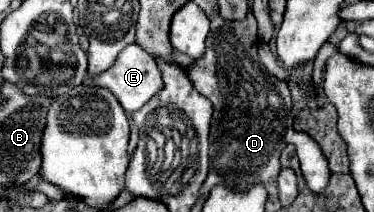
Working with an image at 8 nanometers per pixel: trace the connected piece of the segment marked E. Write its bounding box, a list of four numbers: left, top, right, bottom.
[93,44,163,112]

